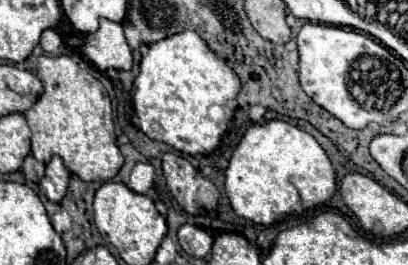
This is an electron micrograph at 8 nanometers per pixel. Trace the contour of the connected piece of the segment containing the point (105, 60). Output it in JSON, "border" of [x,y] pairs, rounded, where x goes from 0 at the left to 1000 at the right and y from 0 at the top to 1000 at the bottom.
{"border":[[[245,72],[240,117],[206,147],[206,208],[245,260],[304,260],[324,253],[324,185],[309,162],[294,87]]]}

